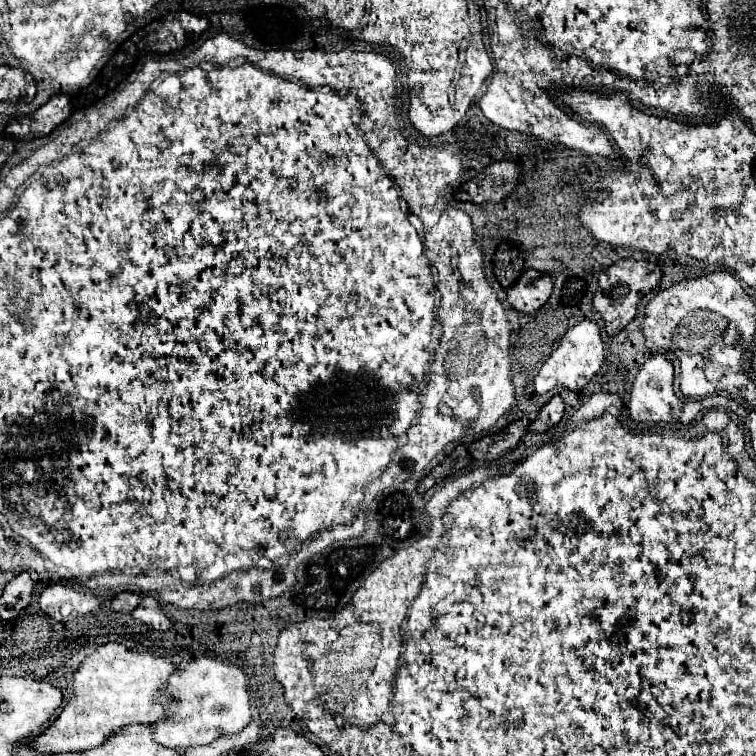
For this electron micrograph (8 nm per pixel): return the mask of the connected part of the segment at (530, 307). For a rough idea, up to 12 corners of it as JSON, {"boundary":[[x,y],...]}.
{"boundary":[[528,270],[512,288],[508,302],[530,314],[548,302],[552,276]]}

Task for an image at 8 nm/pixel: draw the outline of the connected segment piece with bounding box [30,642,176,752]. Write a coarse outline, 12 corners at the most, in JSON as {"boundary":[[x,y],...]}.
{"boundary":[[116,642],[84,658],[30,746],[78,752],[164,718],[176,664]]}

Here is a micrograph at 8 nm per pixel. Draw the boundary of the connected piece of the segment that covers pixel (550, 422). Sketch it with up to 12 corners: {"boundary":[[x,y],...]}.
{"boundary":[[556,394],[530,424],[532,432],[554,428],[564,416],[564,400]]}

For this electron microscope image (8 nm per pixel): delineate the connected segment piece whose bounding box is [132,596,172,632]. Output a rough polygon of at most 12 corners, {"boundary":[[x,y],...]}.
{"boundary":[[154,596],[142,598],[132,618],[164,632],[172,618]]}

